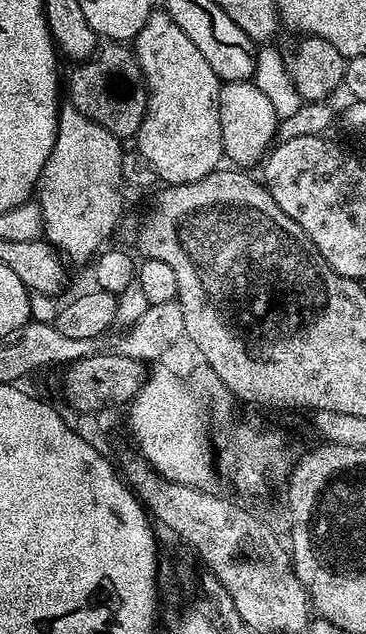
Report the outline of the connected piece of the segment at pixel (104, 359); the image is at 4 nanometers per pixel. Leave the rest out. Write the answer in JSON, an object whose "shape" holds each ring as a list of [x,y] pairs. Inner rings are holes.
{"shape":[[[112,352],[88,354],[68,363],[64,367],[65,375],[61,378],[61,394],[71,409],[77,410],[78,415],[97,414],[108,406],[121,406],[132,402],[134,396],[141,391],[147,377],[146,363],[131,356],[119,356]]]}

